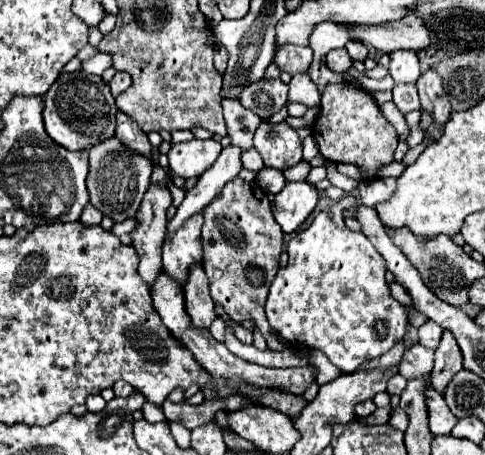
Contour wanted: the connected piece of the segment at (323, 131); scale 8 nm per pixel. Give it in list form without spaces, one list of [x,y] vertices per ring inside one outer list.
[[[348,82],[326,84],[322,90],[322,110],[312,128],[312,136],[326,160],[358,164],[368,174],[372,174],[378,166],[392,162],[392,154],[398,144],[396,130],[382,116],[374,98],[364,88]]]

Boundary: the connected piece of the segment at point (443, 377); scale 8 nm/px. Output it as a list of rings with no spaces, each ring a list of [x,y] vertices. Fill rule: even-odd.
[[[444,330],[442,342],[438,344],[438,350],[436,350],[434,370],[432,370],[434,390],[442,392],[458,370],[462,370],[462,352],[454,342],[454,334],[450,334],[450,330]]]

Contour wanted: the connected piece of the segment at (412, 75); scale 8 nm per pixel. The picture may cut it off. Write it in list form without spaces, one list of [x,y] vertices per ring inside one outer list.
[[[396,50],[390,54],[390,76],[396,84],[416,84],[420,78],[420,66],[416,52],[412,50]]]

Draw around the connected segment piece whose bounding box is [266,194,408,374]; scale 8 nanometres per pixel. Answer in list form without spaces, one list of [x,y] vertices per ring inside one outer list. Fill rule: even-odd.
[[[346,196],[340,202],[326,206],[304,232],[296,232],[288,242],[288,266],[278,270],[270,294],[266,300],[266,316],[272,330],[280,332],[294,346],[310,346],[322,350],[330,362],[342,372],[354,372],[362,360],[372,360],[386,354],[396,342],[402,340],[406,332],[406,312],[400,302],[396,302],[384,280],[386,262],[370,246],[370,240],[362,232],[352,232],[342,218],[342,210],[350,208],[356,202],[354,196]]]

